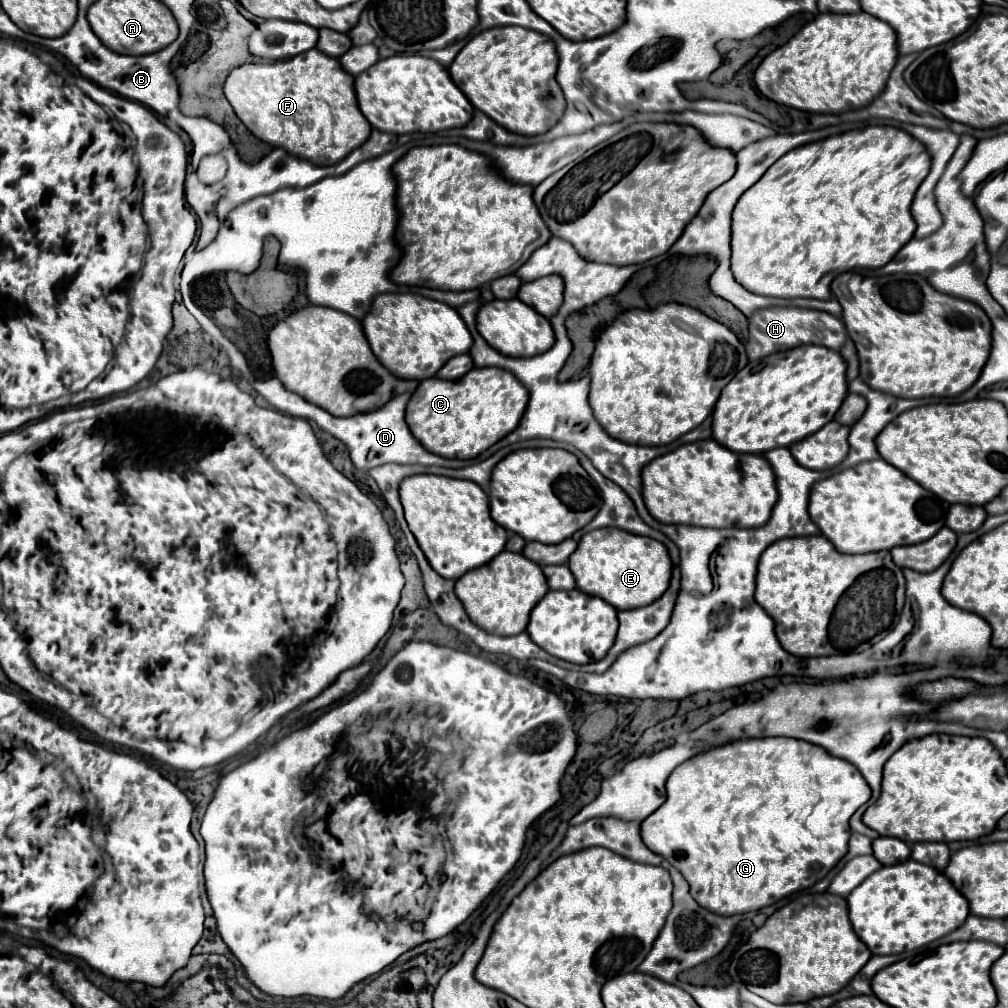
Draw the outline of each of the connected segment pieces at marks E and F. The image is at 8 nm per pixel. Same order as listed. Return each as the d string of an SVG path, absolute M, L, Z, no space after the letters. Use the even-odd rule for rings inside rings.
M599 528L583 534L569 558L569 568L581 592L603 598L617 610L651 604L665 592L671 578L671 560L661 542L619 528Z
M313 48L289 60L243 64L231 70L225 96L259 140L317 166L331 166L359 148L373 130L357 106L353 82L355 78L341 68L337 58Z

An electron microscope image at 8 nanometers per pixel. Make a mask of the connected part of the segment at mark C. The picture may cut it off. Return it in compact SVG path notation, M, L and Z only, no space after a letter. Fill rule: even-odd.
M473 368L461 380L427 378L413 392L405 420L411 434L443 458L477 458L483 450L513 432L527 408L529 392L503 368Z

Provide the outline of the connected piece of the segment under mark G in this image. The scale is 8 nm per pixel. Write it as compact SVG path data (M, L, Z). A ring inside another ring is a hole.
M743 738L737 742L729 742L717 748L711 748L707 752L701 752L693 756L691 760L683 762L673 770L673 774L667 780L667 800L661 808L657 808L649 818L641 822L641 838L645 846L651 852L657 852L659 856L665 856L669 864L673 864L689 882L691 896L701 904L701 908L711 910L719 916L733 916L733 914L745 914L745 912L757 912L765 906L775 904L777 900L813 886L815 882L823 880L829 870L847 854L847 842L851 836L849 818L855 814L859 806L863 806L871 798L871 788L865 784L865 778L857 768L841 758L833 758L823 748L817 748L813 744L793 740L793 738Z

